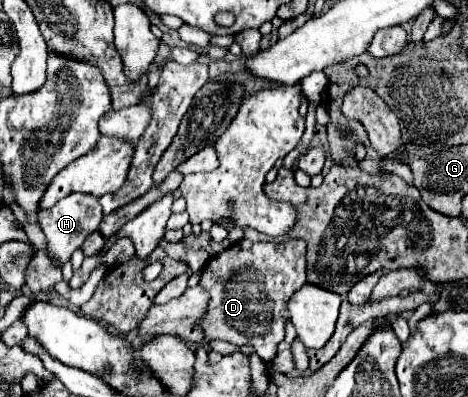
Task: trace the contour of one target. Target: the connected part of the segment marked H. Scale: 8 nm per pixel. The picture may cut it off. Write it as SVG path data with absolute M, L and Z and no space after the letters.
M73 192L73 194L65 196L53 208L41 210L39 226L47 236L47 244L49 244L49 250L53 252L53 256L65 264L71 258L71 254L83 244L87 234L91 234L91 230L97 230L101 218L103 218L103 212L101 212L101 204L99 204L97 196Z

